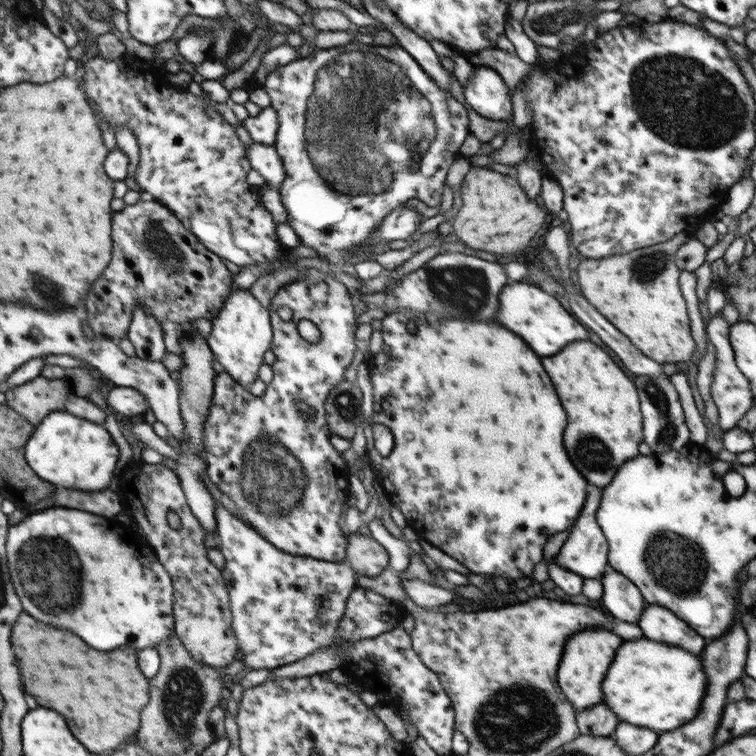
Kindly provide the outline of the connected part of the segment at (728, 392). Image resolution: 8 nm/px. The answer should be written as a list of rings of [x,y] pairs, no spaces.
[[[721,312],[712,317],[705,326],[709,340],[716,350],[710,394],[718,408],[718,424],[724,431],[736,427],[738,421],[744,417],[744,413],[748,412],[750,407],[755,404],[755,395],[752,392],[753,386],[736,366],[734,350],[729,340],[729,328],[730,324],[726,322],[726,318]]]

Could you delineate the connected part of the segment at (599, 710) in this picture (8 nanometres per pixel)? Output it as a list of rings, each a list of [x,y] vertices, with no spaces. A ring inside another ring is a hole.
[[[604,702],[594,708],[586,708],[575,721],[580,735],[600,736],[613,736],[619,723],[618,716]]]

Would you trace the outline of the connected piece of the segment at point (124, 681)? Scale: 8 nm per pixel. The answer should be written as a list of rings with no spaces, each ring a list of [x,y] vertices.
[[[24,612],[15,622],[11,642],[14,644],[20,674],[24,674],[24,692],[32,694],[40,706],[54,708],[58,714],[64,714],[68,720],[72,720],[76,738],[80,738],[80,742],[84,742],[83,745],[88,746],[88,750],[96,753],[117,750],[122,747],[126,738],[130,738],[138,730],[140,712],[148,704],[148,678],[140,672],[136,652],[132,648],[112,652],[92,650],[68,630],[56,630]]]

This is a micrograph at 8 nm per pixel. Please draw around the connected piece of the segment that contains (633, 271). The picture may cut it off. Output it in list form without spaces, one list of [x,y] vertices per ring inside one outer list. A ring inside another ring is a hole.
[[[684,230],[668,241],[643,249],[607,256],[600,258],[600,260],[594,260],[594,258],[586,260],[584,258],[584,262],[576,268],[578,284],[580,284],[580,290],[586,296],[586,300],[592,302],[596,306],[596,310],[600,310],[600,314],[604,314],[608,318],[608,322],[612,322],[622,334],[626,334],[638,350],[642,350],[648,358],[652,358],[654,362],[660,362],[660,364],[689,363],[690,354],[695,351],[695,343],[692,340],[692,334],[690,334],[690,322],[688,322],[688,314],[686,314],[686,302],[684,302],[680,288],[678,288],[678,276],[680,276],[681,270],[674,262],[676,250],[692,238],[693,234]]]

